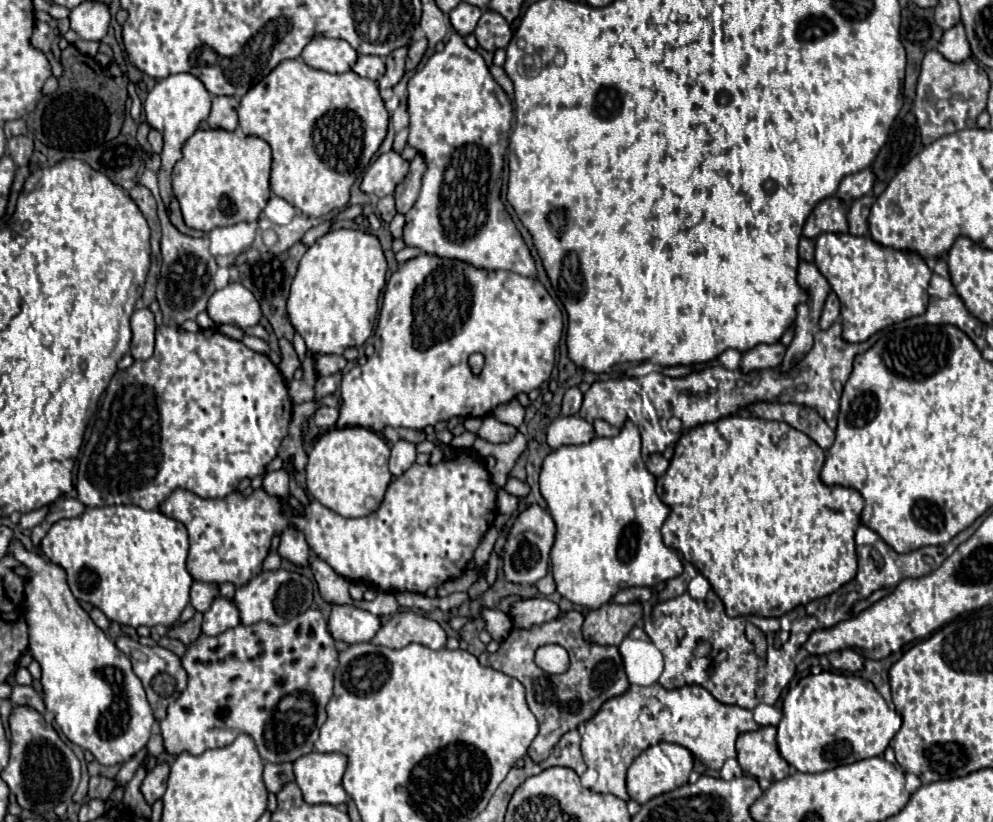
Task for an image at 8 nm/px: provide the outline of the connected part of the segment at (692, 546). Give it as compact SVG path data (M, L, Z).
M728 416L720 418L716 422L700 424L696 428L690 428L680 436L674 448L674 456L670 460L668 470L658 478L656 492L660 500L670 508L668 518L662 524L662 540L666 546L674 548L678 554L682 554L694 568L712 584L714 592L722 598L726 606L728 616L784 616L798 604L808 604L808 600L816 600L820 596L828 596L836 592L836 588L844 586L852 576L856 576L856 544L854 544L854 532L860 526L860 512L864 508L864 498L854 488L844 486L826 486L820 480L820 468L824 464L824 450L810 440L806 434L794 430L786 422L768 422L754 416Z

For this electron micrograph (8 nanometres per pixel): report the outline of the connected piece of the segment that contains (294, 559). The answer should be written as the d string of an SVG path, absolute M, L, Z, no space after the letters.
M296 528L284 530L280 546L278 546L278 554L280 554L280 558L286 558L288 562L306 568L310 548L308 548L308 544L304 540L304 534L300 530L296 530Z

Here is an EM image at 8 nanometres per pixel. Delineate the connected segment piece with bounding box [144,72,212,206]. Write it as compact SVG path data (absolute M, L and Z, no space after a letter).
M182 72L182 74L170 74L162 80L156 82L156 86L148 92L148 98L144 102L144 114L146 120L152 128L160 130L164 136L164 150L162 150L162 166L158 172L158 182L160 182L160 194L164 204L168 206L170 196L172 196L172 188L170 188L170 172L172 172L172 164L176 160L180 160L180 148L182 144L188 140L188 136L192 136L192 132L198 130L198 124L202 120L208 118L210 114L210 92L206 90L206 86L192 74Z

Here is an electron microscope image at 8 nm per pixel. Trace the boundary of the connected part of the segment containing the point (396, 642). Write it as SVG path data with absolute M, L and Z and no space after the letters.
M398 612L386 624L382 624L372 642L388 648L404 648L416 642L432 650L440 650L446 644L446 632L438 622L426 616L414 612Z

